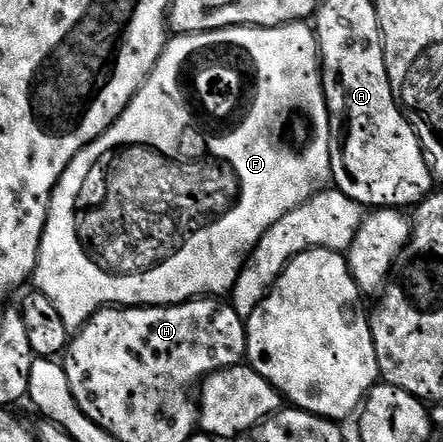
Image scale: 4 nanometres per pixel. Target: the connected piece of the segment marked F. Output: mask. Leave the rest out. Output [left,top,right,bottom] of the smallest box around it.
[32,22,332,333]

